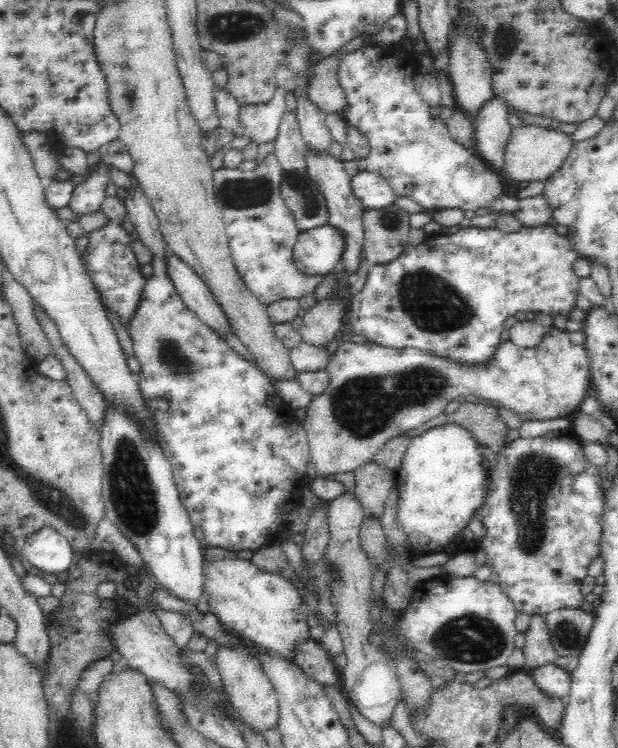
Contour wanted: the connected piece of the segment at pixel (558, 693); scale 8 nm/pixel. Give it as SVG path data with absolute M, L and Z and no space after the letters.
M549 662L537 666L531 671L534 683L550 697L562 697L564 704L568 704L569 690L571 687L571 676L567 669L561 668Z

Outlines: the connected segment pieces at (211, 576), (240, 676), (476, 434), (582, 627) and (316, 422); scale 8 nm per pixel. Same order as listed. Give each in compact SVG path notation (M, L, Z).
M203 555L203 592L208 596L209 610L216 614L224 627L241 633L256 645L293 660L300 641L310 639L308 609L292 581L272 572L264 572L252 559L226 555Z
M219 646L214 661L221 674L223 690L229 704L239 714L239 718L253 731L266 732L279 722L279 700L272 683L268 680L259 662L239 646Z
M463 402L454 412L452 422L462 426L470 432L470 434L477 440L477 442L484 446L491 448L494 453L498 454L510 442L507 437L510 429L504 421L502 421L498 414L497 408L491 404L480 404L472 402Z
M559 608L547 612L544 621L554 652L559 656L580 656L592 628L592 611L580 608Z
M550 329L542 342L534 348L522 348L512 341L500 342L487 366L470 366L452 362L417 348L390 348L374 343L339 342L325 366L330 384L323 394L313 396L306 406L305 421L301 425L308 437L311 461L317 475L326 477L337 472L350 472L372 460L391 438L406 434L410 429L438 416L452 400L460 397L479 397L498 402L520 414L526 420L552 420L569 417L587 396L591 387L590 357L585 345L574 344L568 331Z

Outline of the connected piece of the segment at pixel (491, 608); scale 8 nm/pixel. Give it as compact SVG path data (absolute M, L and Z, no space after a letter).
M446 574L416 583L397 630L412 649L445 659L457 672L468 673L507 664L515 649L517 610L498 583Z

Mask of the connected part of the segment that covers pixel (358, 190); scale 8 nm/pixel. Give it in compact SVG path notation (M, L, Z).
M359 171L351 177L351 187L353 195L368 210L380 210L394 203L396 194L389 185L389 182L382 178L380 174Z

